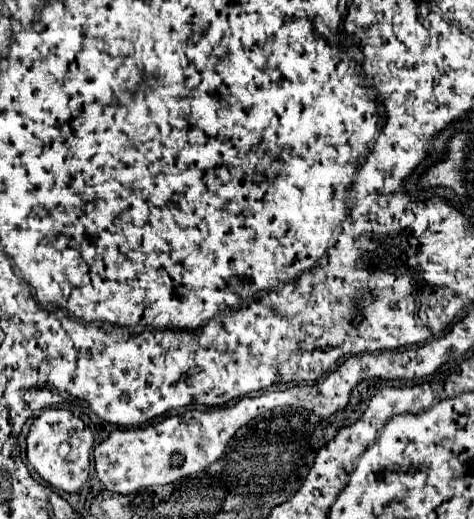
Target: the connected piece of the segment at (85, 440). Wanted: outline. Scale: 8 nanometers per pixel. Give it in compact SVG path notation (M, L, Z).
M46 409L38 415L28 433L26 457L38 475L52 487L72 493L78 491L88 479L90 451L94 447L92 431L66 409Z

